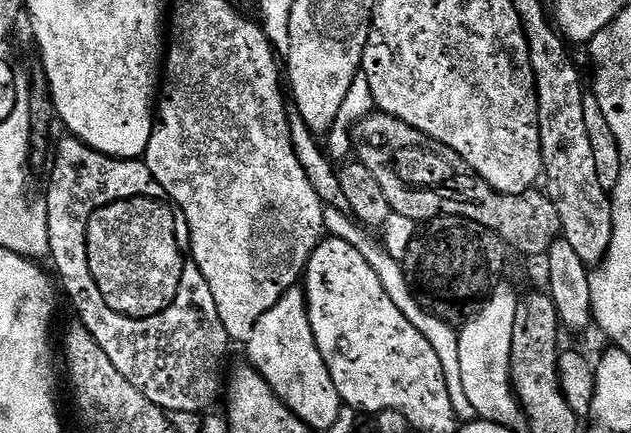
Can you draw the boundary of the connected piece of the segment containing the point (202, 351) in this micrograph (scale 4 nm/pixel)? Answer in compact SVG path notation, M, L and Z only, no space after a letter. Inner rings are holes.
M66 137L66 138L67 139L61 140L60 143L58 140L57 146L54 148L53 162L50 164L50 167L52 166L51 167L51 184L48 185L47 196L45 196L45 202L47 205L47 220L49 221L49 249L51 250L49 259L50 259L50 262L52 262L52 261L55 262L55 271L56 272L54 271L54 274L57 276L58 282L61 284L62 294L64 291L64 293L67 294L69 298L71 298L71 303L73 306L75 306L76 313L79 314L79 315L76 315L78 322L82 323L82 325L85 329L89 329L89 333L97 341L97 345L101 345L101 349L105 349L105 354L107 356L109 356L109 361L113 361L113 365L117 365L117 370L121 372L121 377L125 377L125 381L129 381L129 385L133 385L137 389L141 389L141 393L145 393L145 397L149 397L149 401L153 401L153 405L157 405L158 407L160 407L160 409L162 409L162 411L165 411L168 413L176 413L175 411L180 411L180 413L183 415L195 415L198 413L198 411L203 411L203 410L204 410L203 412L206 412L208 409L211 409L211 408L206 409L206 407L213 406L215 403L215 398L217 398L218 395L220 398L220 395L221 395L221 379L220 379L220 383L219 383L219 370L222 369L223 362L225 362L227 359L227 346L229 346L229 340L228 340L227 334L225 333L225 325L221 325L221 317L215 316L215 311L217 309L217 305L216 305L216 302L213 301L213 293L209 290L209 287L205 287L205 285L209 285L209 281L205 281L204 276L202 279L199 279L199 277L201 275L197 275L197 285L195 285L195 283L193 283L193 285L191 285L191 289L189 289L189 303L195 303L195 307L197 307L197 301L199 301L199 303L203 303L203 311L201 311L201 309L199 309L199 315L195 315L195 317L185 317L185 319L183 319L183 317L169 317L169 323L165 323L165 321L167 321L167 317L151 316L149 319L130 319L127 316L122 316L121 313L114 312L113 309L111 309L109 306L106 305L104 298L99 299L99 295L101 294L101 292L97 287L96 281L93 279L92 270L89 269L89 245L86 244L86 237L88 236L89 219L90 219L90 217L92 217L93 213L97 212L103 206L113 205L114 202L125 201L127 198L141 197L141 198L145 198L148 200L168 202L168 198L167 198L167 194L165 193L165 189L161 189L161 185L157 185L157 177L153 177L153 173L149 173L149 169L147 168L146 162L144 162L144 160L142 158L138 158L138 159L111 159L105 153L101 153L97 149L93 149L89 145L85 145L83 142L81 142L80 139L77 139L74 137ZM181 333L185 333L185 337L187 337L187 339L185 339L185 347L183 347L183 345L181 345Z

